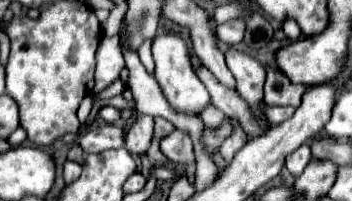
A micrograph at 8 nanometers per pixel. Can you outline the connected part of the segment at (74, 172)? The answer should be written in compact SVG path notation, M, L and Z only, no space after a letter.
M66 160L66 164L64 164L64 180L66 180L68 184L74 182L74 180L80 176L80 172L82 172L80 164L76 164L76 162L72 162L72 160Z

